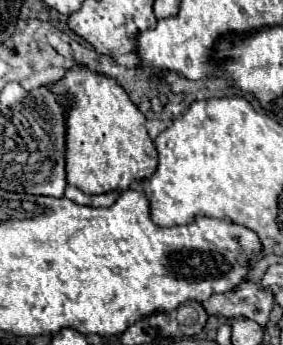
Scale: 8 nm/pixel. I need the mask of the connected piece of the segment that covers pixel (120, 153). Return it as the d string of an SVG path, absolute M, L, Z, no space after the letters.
M80 65L72 67L48 89L56 91L56 95L72 95L66 135L66 181L70 185L88 195L126 191L134 181L140 183L156 171L158 153L144 127L146 117L114 77Z

